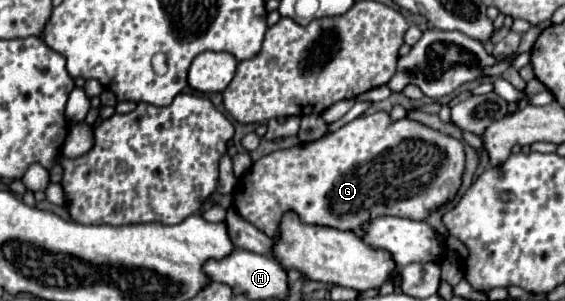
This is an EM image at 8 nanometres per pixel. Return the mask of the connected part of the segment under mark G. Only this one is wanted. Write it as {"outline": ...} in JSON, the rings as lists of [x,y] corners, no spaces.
{"outline":[[[374,112],[358,116],[346,126],[328,132],[320,140],[296,144],[286,150],[256,160],[248,172],[238,180],[232,192],[236,212],[270,238],[280,238],[280,224],[284,214],[294,212],[302,224],[320,224],[336,230],[350,230],[364,236],[362,226],[380,216],[400,216],[412,220],[426,220],[430,212],[452,202],[462,186],[466,164],[464,142],[428,128],[422,122],[402,118],[392,120],[388,112]]]}

